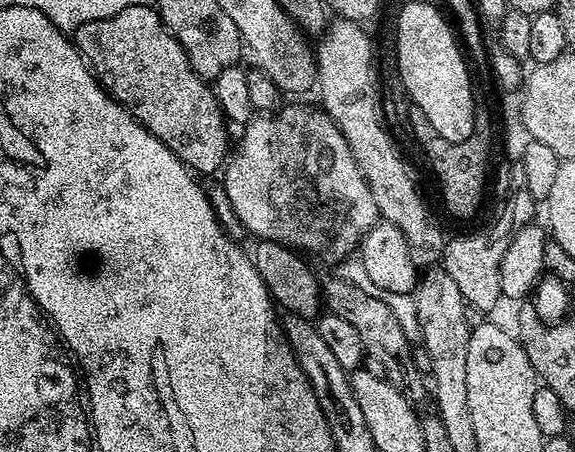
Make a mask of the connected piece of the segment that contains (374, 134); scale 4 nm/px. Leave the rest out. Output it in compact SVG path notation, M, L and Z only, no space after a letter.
M334 18L327 23L325 31L321 33L318 41L322 41L319 42L318 48L316 44L316 88L322 91L321 107L336 122L340 134L344 134L348 146L372 190L372 198L378 207L379 217L385 223L396 225L404 234L411 249L418 250L425 244L439 243L438 245L441 245L444 235L442 236L441 230L434 225L434 220L430 217L430 212L426 209L421 194L418 193L418 180L414 177L409 162L402 157L397 142L390 137L390 132L386 129L386 116L382 113L382 92L378 89L378 76L374 73L374 48L370 45L369 34L362 28L365 27L361 23Z

